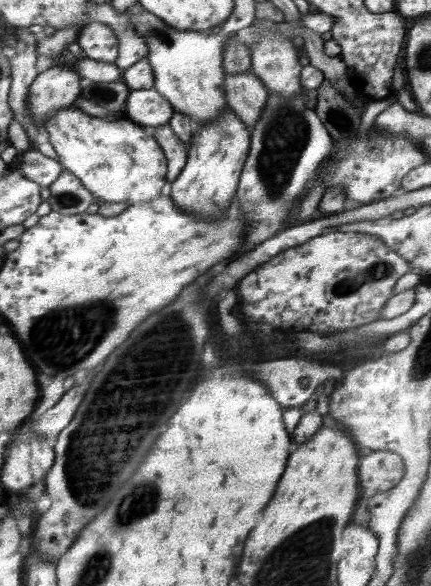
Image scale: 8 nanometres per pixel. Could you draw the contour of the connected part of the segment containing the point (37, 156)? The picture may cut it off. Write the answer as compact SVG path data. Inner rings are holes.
M30 150L19 155L19 163L16 166L19 174L37 182L41 187L50 186L64 170L59 161L48 158L40 151Z

